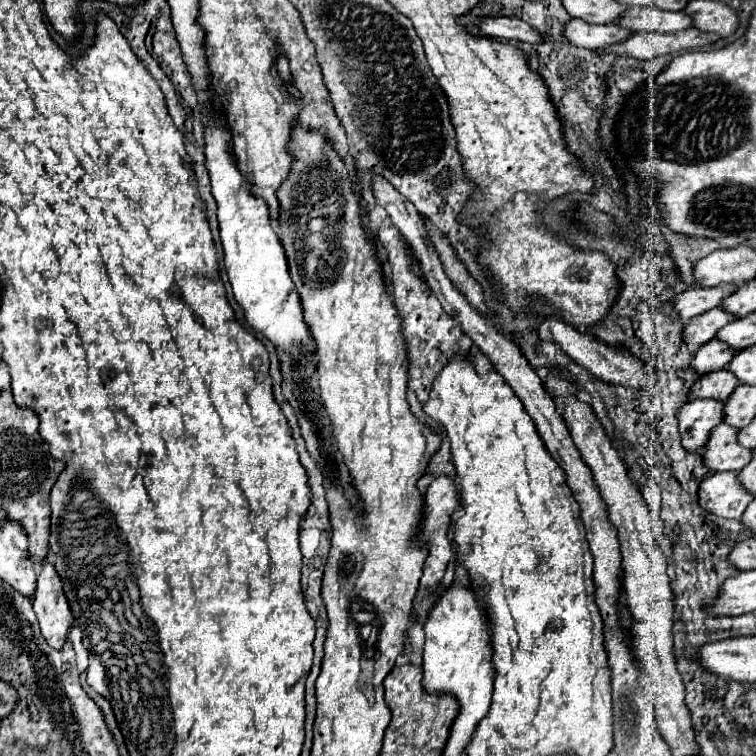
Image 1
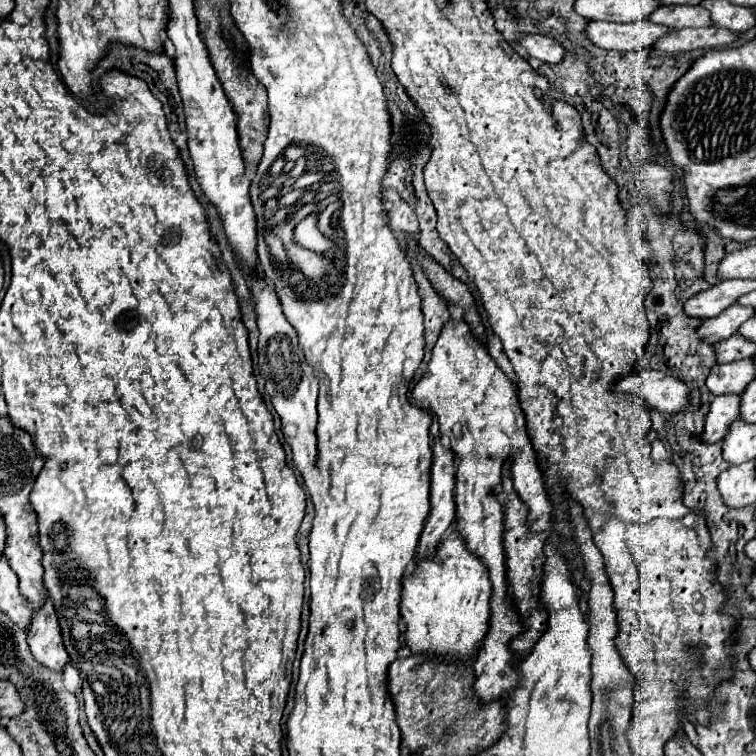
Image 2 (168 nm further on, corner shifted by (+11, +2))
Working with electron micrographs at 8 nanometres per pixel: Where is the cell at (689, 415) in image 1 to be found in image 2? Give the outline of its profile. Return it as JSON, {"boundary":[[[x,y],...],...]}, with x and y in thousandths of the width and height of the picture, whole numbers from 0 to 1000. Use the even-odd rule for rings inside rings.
{"boundary":[[[960,521],[960,524],[947,524],[939,532],[939,545],[934,550],[934,563],[929,571],[929,582],[937,587],[952,585],[971,556],[979,553],[979,524],[976,521]]]}

